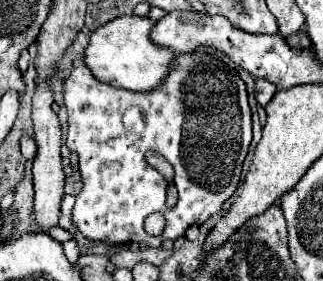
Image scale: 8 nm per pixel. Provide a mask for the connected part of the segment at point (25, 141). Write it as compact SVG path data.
M22 135L20 149L22 149L24 159L34 159L36 157L36 141L30 135Z

